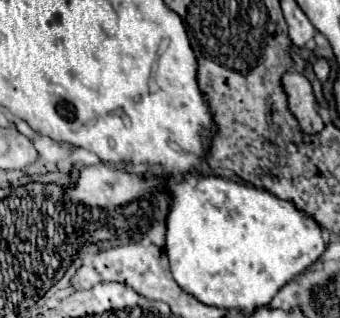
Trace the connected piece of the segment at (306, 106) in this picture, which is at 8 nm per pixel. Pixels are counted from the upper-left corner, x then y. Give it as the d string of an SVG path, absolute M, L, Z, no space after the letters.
M288 71L282 75L282 89L286 91L290 113L298 119L300 131L308 133L308 135L316 135L318 125L322 131L324 123L322 123L320 115L316 113L312 85L308 83L308 79L296 71Z

